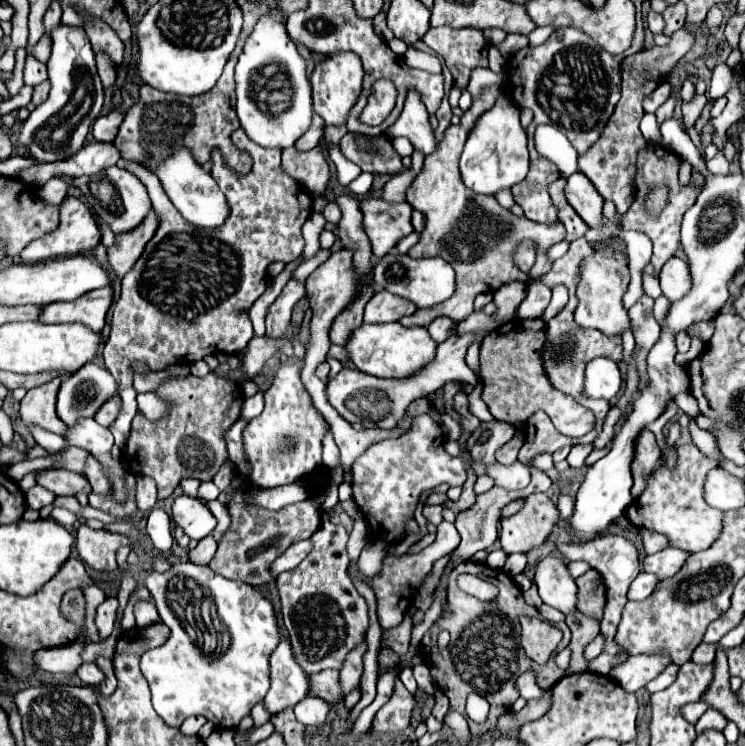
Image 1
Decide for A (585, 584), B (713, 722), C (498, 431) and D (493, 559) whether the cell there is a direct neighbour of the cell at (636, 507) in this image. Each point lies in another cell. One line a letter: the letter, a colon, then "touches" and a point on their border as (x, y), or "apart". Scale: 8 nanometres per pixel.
A: apart
B: apart
C: apart
D: apart

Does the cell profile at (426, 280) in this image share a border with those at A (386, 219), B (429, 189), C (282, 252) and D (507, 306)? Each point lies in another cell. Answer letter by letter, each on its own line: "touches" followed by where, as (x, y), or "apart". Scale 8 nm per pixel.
A: touches (384, 254)
B: touches (454, 276)
C: apart
D: apart

